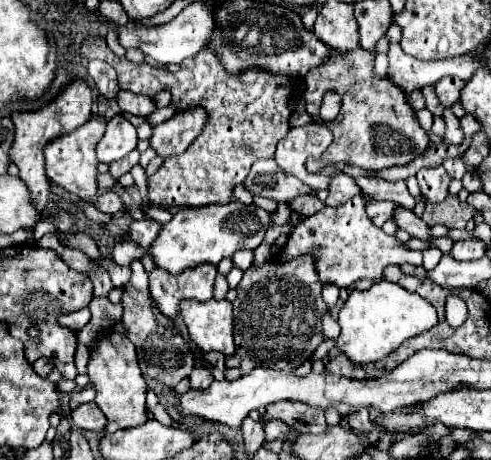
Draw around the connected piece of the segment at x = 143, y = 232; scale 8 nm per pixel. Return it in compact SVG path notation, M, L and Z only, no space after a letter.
M140 220L140 222L132 222L128 236L132 236L132 240L136 240L136 244L140 244L140 248L150 248L152 240L160 234L162 224L156 220Z

